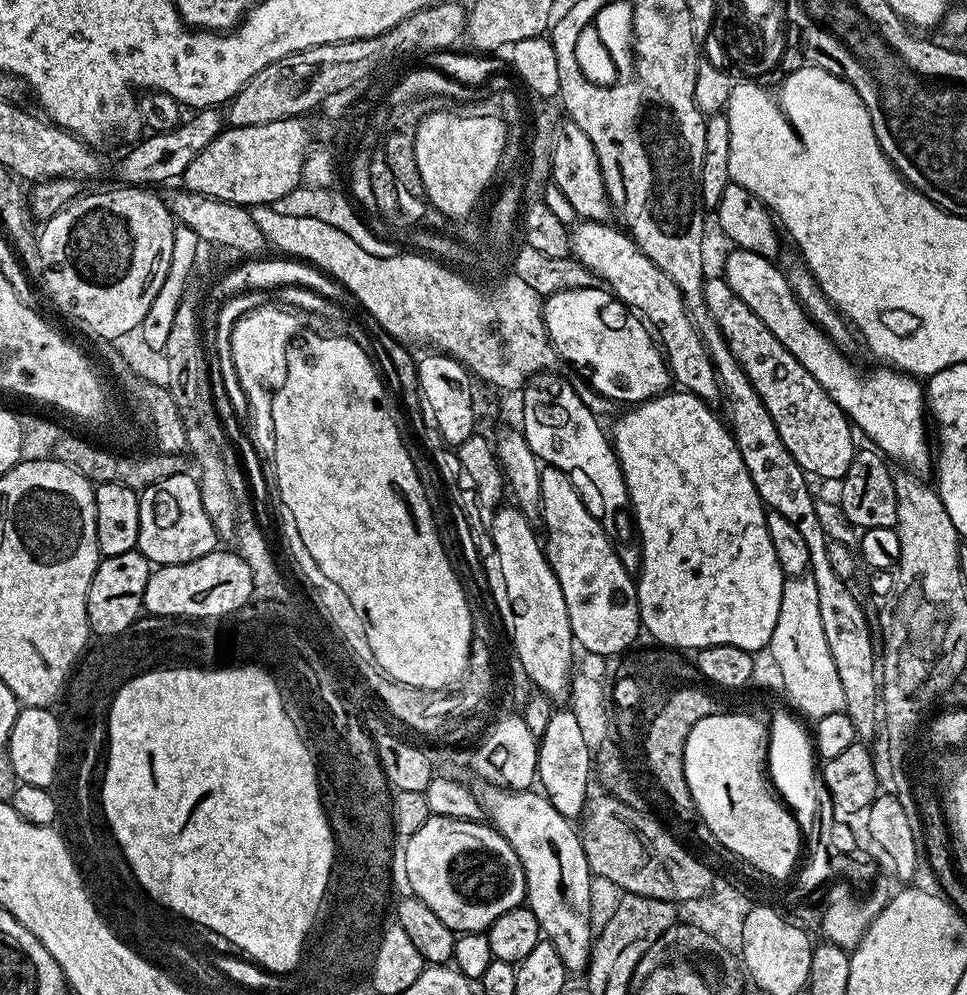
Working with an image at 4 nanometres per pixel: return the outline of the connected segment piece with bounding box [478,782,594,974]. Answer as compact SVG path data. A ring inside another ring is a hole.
M487 782L480 787L478 795L487 819L510 842L522 862L527 883L526 904L538 919L543 937L554 946L569 973L585 971L594 938L589 924L594 877L577 827L555 810L548 797L539 791L514 791Z

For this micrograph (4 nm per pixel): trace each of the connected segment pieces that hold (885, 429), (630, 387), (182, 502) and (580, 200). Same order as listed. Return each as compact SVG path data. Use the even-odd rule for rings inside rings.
M733 247L731 251L732 253L724 260L722 275L734 290L734 294L738 294L738 298L742 298L742 302L746 302L746 306L750 306L750 310L754 310L754 314L758 314L758 318L762 318L762 322L770 330L770 334L774 334L774 338L778 338L778 342L782 342L782 346L786 346L786 350L790 350L790 354L794 354L794 358L798 358L798 362L802 362L802 366L806 366L806 370L814 378L814 382L818 382L818 386L822 386L822 390L826 390L826 394L830 394L830 398L841 408L849 421L859 431L861 428L873 440L869 441L885 457L897 456L900 459L897 461L904 468L911 469L917 474L923 473L922 470L927 464L929 467L930 452L928 456L928 436L924 433L926 392L921 381L917 377L907 375L891 366L876 366L880 368L872 368L869 372L855 368L852 365L853 361L841 353L820 326L808 316L795 293L792 292L791 286L788 285L784 273L769 257L759 256L745 248Z
M604 286L590 288L566 288L547 297L542 304L544 310L544 325L548 331L548 341L556 351L561 361L569 360L582 375L585 376L587 387L599 392L606 399L619 402L625 400L625 405L634 406L643 403L653 396L659 396L667 391L672 384L671 372L664 359L651 329L637 313L633 312L617 296Z
M195 475L164 478L141 491L139 498L140 525L136 548L153 565L190 562L217 547L217 533L203 510L200 485Z
M567 118L560 121L553 136L550 180L558 186L558 190L562 190L562 194L566 194L570 206L574 206L577 217L604 222L609 219L608 215L613 215L614 209L608 202L608 191L602 178L598 154L590 138L586 138L582 129Z

